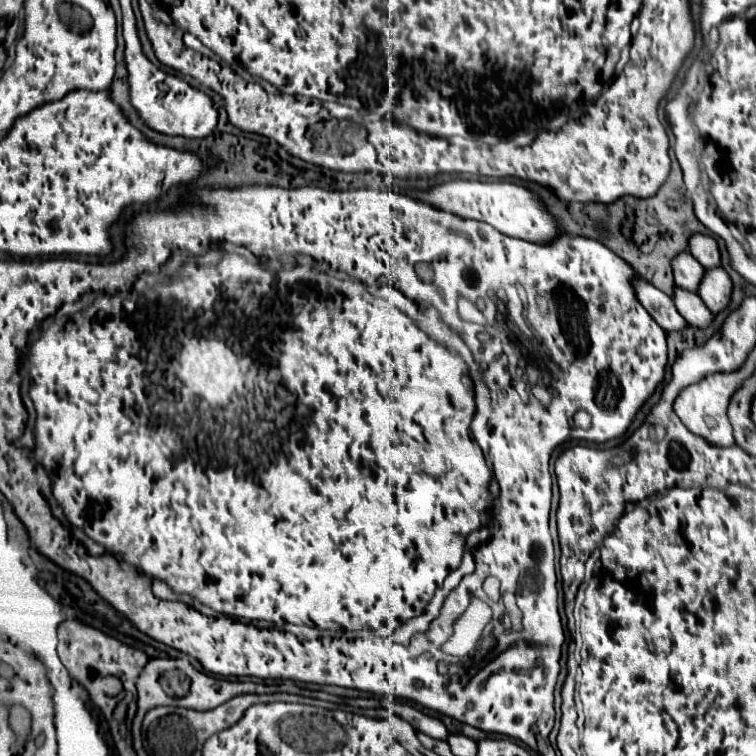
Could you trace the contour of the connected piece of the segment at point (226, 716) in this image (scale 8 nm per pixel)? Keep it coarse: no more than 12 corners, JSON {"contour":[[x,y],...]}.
{"contour":[[238,695],[212,711],[176,707],[208,737],[236,725],[248,707],[276,695]]}

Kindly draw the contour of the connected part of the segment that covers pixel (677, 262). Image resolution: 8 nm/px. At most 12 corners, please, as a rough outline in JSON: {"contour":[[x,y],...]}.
{"contour":[[688,253],[672,261],[678,287],[696,293],[704,267]]}

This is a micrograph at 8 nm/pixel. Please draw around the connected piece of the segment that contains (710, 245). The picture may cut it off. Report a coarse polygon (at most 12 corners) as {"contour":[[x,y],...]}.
{"contour":[[694,235],[690,253],[704,267],[720,267],[714,237]]}

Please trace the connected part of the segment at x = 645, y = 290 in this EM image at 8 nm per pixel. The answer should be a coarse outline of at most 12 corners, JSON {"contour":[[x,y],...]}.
{"contour":[[636,279],[636,297],[664,331],[688,327],[672,297]]}

